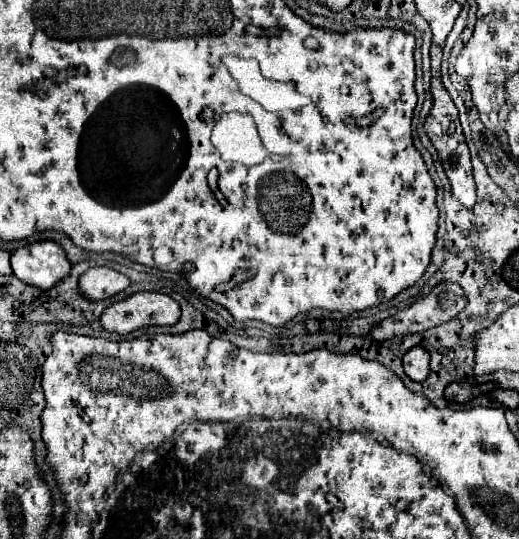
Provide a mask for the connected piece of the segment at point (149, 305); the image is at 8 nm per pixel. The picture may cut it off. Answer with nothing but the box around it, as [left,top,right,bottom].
[101,292,181,334]

